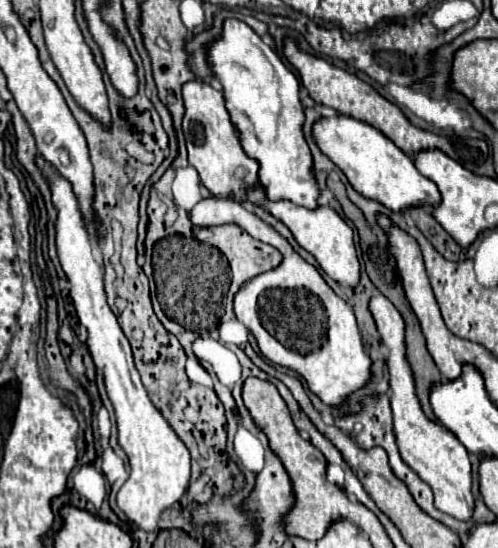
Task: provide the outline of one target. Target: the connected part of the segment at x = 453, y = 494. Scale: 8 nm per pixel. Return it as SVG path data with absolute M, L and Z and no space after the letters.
M375 294L369 300L369 312L375 318L377 332L383 346L387 346L387 368L389 368L389 386L391 386L391 410L393 410L393 432L401 458L411 466L421 480L425 480L435 496L435 508L455 516L457 520L469 520L473 512L473 494L471 494L471 462L467 448L455 438L453 432L441 426L437 420L429 420L415 396L413 376L409 374L409 364L405 360L405 322L397 308L383 296Z

